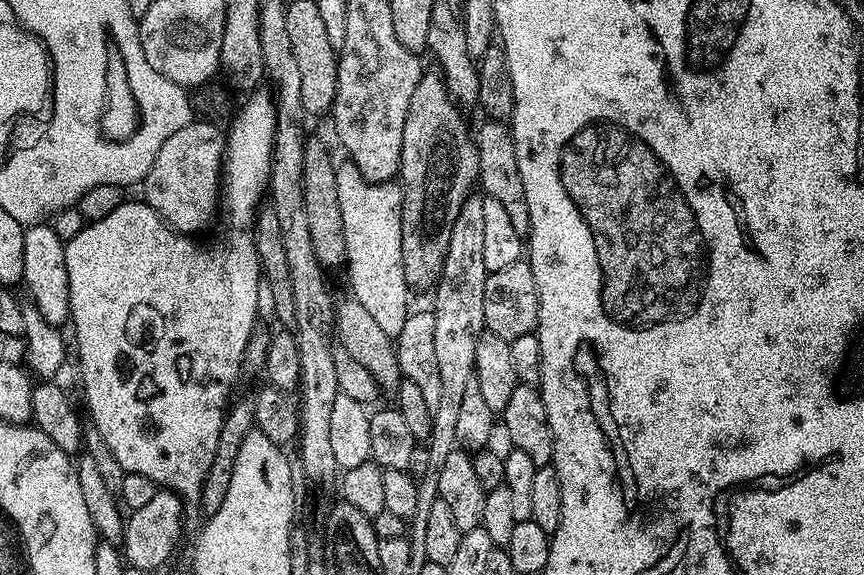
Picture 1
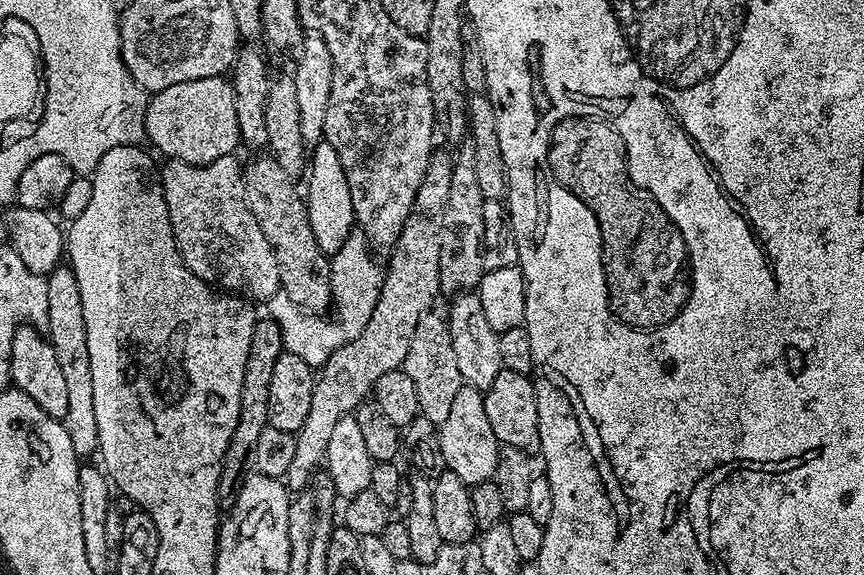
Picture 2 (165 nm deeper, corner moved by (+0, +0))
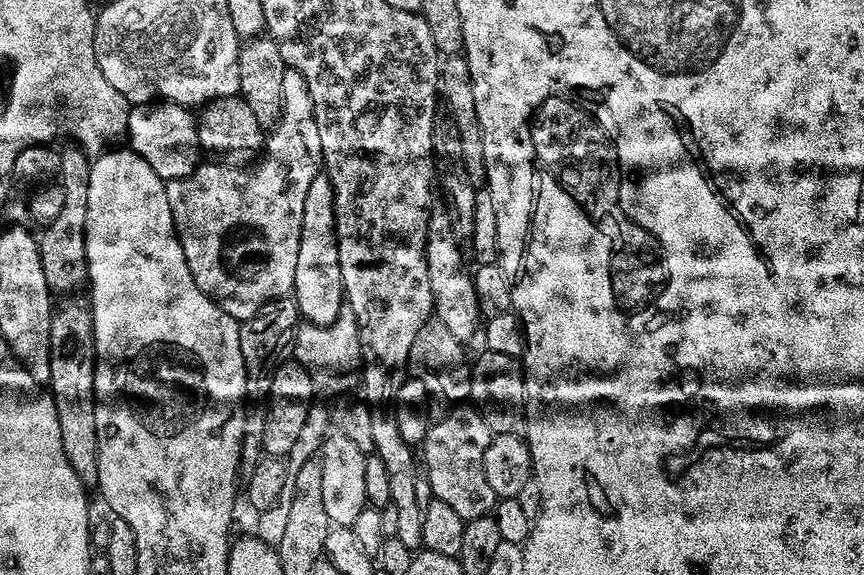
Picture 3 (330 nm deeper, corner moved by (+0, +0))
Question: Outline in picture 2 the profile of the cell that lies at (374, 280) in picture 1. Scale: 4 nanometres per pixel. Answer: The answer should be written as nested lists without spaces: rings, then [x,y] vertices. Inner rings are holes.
[[[352,230],[342,242],[340,249],[331,253],[330,282],[332,283],[332,308],[334,313],[336,312],[336,320],[302,318],[296,304],[279,295],[274,295],[266,301],[267,315],[282,334],[284,351],[298,354],[302,362],[306,362],[314,370],[319,370],[326,362],[326,358],[330,358],[330,354],[338,350],[338,346],[362,334],[362,326],[366,326],[366,322],[370,322],[370,314],[374,314],[374,306],[378,302],[378,294],[384,281],[381,265],[376,265],[376,260],[372,255],[374,252],[368,239],[359,230]]]

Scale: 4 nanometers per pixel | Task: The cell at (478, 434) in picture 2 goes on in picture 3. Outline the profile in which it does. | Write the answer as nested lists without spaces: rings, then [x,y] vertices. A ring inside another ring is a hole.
[[[456,406],[445,412],[448,413],[437,424],[435,421],[429,427],[422,445],[422,464],[428,467],[426,475],[430,490],[435,499],[446,502],[446,506],[453,508],[458,518],[465,522],[482,518],[489,515],[498,503],[482,470],[482,454],[486,454],[486,446],[490,446],[494,434],[474,406]]]

